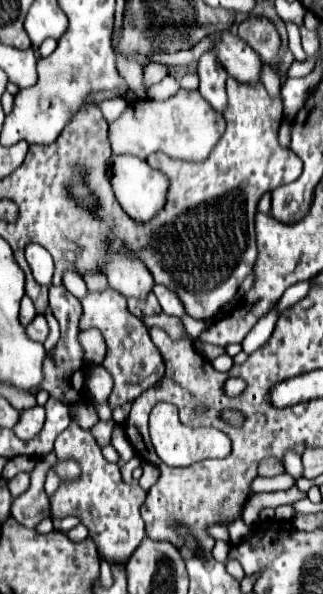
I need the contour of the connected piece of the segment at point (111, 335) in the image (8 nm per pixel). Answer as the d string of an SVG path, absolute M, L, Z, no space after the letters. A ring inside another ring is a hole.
M106 288L104 292L90 292L82 300L82 308L84 308L84 314L80 320L80 330L98 328L108 344L108 354L106 354L106 360L102 362L102 366L114 378L114 390L108 398L110 408L116 408L128 400L136 400L146 388L150 388L158 382L156 378L160 374L164 374L162 356L160 356L158 348L152 344L152 340L148 336L148 328L142 324L142 320L138 320L136 316L132 316L128 312L126 298L118 292L114 292L112 288Z

